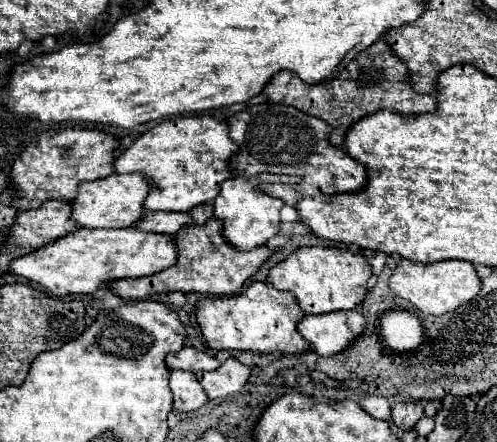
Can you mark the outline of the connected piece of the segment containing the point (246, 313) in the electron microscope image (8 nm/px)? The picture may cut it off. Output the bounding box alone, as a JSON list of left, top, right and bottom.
[197,282,309,354]

